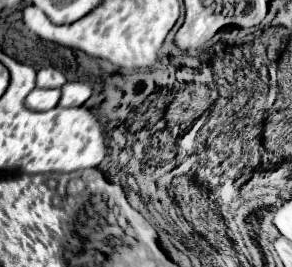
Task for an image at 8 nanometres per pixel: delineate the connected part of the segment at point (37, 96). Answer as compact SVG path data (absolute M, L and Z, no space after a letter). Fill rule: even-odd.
M55 88L55 90L31 90L29 96L25 98L25 106L33 112L43 112L43 110L51 110L57 106L59 102L59 96L61 96L61 90Z

